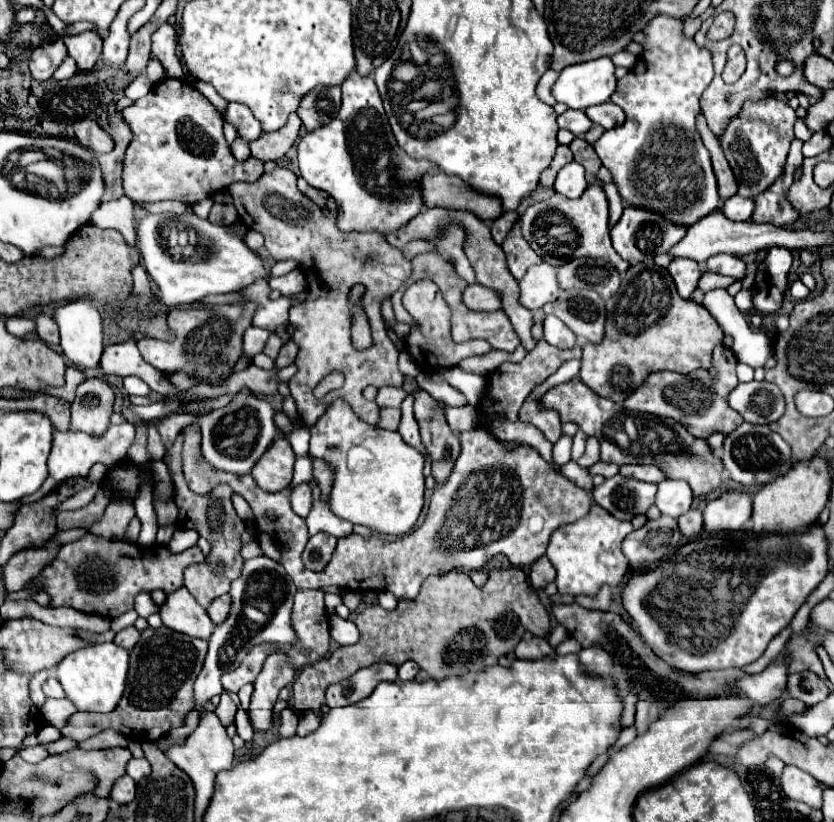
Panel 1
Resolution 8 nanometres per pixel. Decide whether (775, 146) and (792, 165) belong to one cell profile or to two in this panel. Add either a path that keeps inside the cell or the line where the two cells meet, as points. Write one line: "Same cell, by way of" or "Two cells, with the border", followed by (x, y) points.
Two cells, with the border (754, 199), (758, 198), (765, 191), (770, 190), (782, 178), (791, 143), (796, 138)

